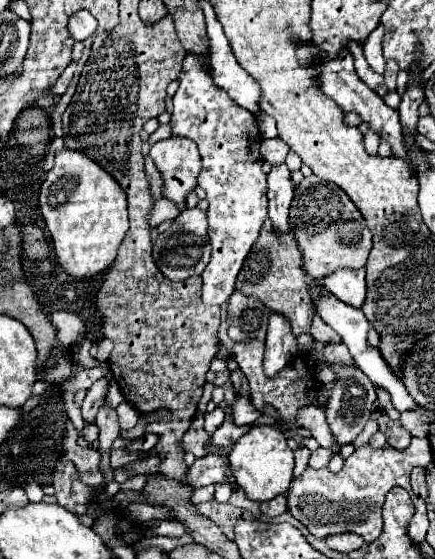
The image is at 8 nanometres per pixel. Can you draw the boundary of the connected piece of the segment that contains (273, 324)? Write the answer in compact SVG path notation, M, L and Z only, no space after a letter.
M272 314L268 322L264 348L264 374L268 378L274 378L294 358L296 358L296 338L290 332L290 324L280 314Z

